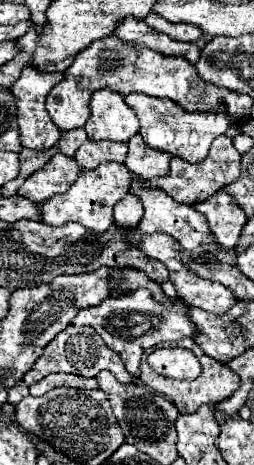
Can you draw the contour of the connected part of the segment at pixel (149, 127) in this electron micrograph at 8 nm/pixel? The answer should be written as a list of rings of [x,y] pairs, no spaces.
[[[144,93],[126,95],[126,103],[134,109],[136,117],[140,119],[140,135],[144,137],[144,143],[148,147],[182,157],[188,163],[200,163],[208,155],[212,141],[224,135],[226,129],[234,123],[234,119],[222,107],[204,113],[188,113],[170,99],[156,99]]]

